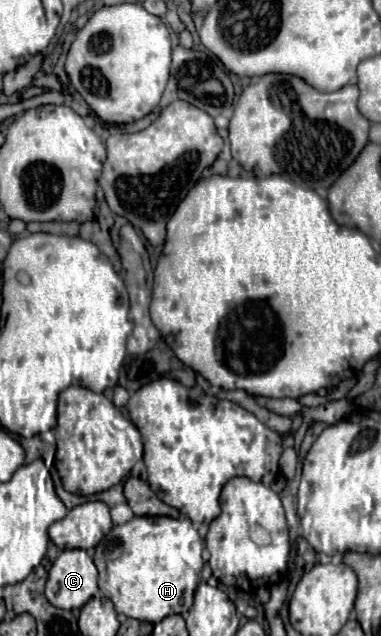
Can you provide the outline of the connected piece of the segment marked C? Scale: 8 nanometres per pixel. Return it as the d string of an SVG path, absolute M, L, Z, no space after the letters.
M64 549L52 563L46 599L60 609L80 609L98 591L98 571L84 549Z

